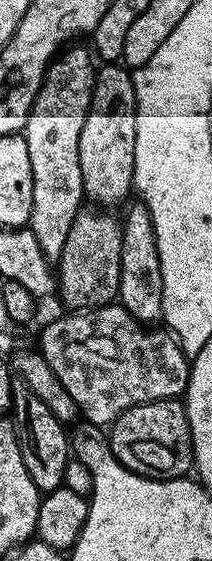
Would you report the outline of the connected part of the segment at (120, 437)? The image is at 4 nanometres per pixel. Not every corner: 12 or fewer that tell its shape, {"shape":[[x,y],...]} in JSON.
{"shape":[[180,399],[134,404],[113,421],[109,449],[152,480],[194,467]]}

